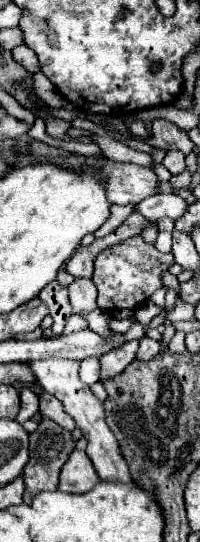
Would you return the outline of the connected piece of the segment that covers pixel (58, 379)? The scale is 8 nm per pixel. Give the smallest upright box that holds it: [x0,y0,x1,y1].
[28,357,134,485]

